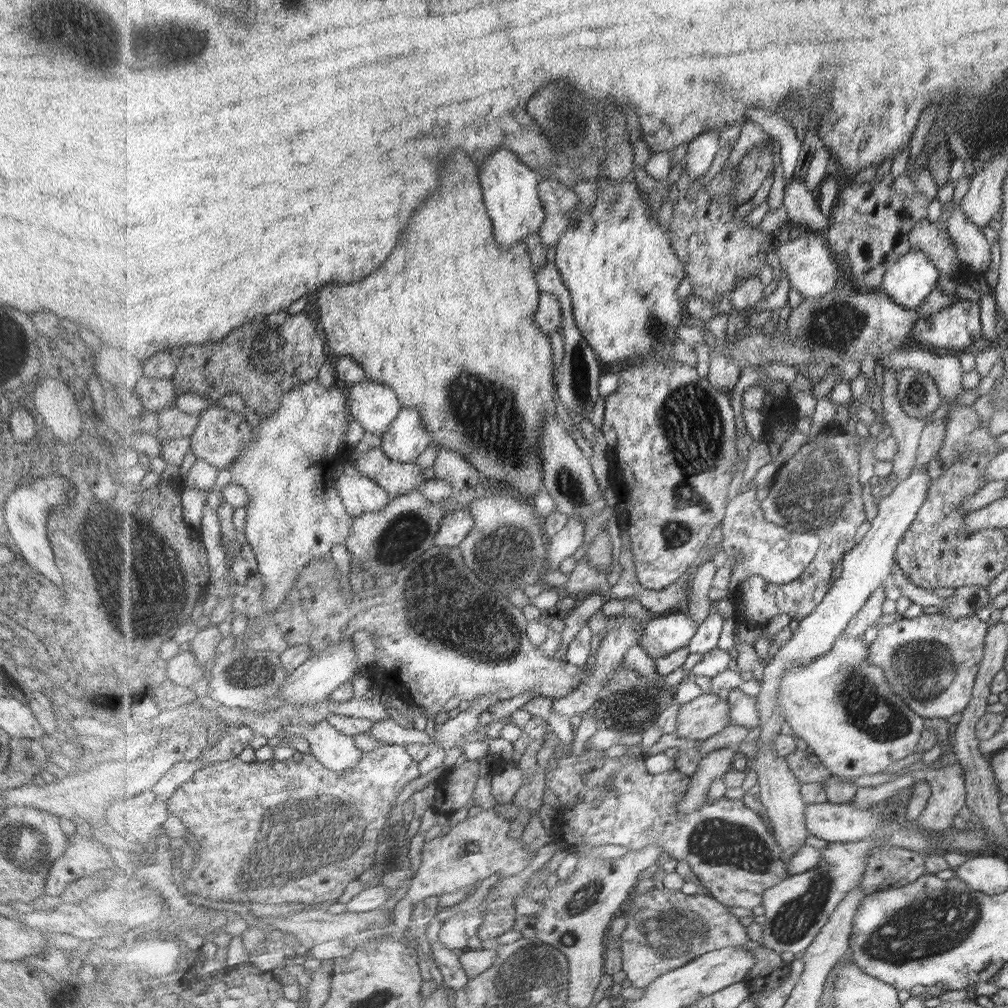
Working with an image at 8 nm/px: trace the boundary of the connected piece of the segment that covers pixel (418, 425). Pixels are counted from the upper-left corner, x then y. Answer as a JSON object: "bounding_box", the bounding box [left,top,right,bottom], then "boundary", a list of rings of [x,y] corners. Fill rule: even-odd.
{"bounding_box":[380,408,434,463],"boundary":[[[403,408],[388,432],[381,436],[380,447],[393,461],[414,463],[434,442],[431,436],[422,414],[415,408]]]}

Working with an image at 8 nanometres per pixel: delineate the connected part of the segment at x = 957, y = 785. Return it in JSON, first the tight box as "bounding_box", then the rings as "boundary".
{"bounding_box":[906,762,967,834],"boundary":[[[954,762],[949,766],[941,767],[938,770],[913,770],[906,773],[913,777],[914,781],[923,780],[931,790],[931,796],[928,799],[928,805],[921,812],[917,819],[917,824],[923,832],[929,834],[945,834],[953,829],[955,816],[959,814],[959,810],[966,806],[967,802],[967,783],[965,783],[965,769],[961,767],[961,763]]]}

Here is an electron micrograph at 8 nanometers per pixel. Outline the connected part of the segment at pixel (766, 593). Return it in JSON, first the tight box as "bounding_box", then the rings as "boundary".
{"bounding_box":[736,424,867,624],"boundary":[[[837,424],[810,436],[808,441],[787,461],[781,469],[772,475],[771,489],[769,495],[762,501],[764,515],[769,522],[778,524],[791,532],[816,533],[822,537],[822,545],[818,550],[817,557],[807,570],[789,584],[773,584],[766,578],[753,575],[746,578],[740,584],[742,602],[744,609],[736,615],[740,621],[754,620],[766,624],[771,618],[779,614],[788,614],[792,620],[801,622],[805,620],[821,604],[821,600],[831,590],[833,584],[833,572],[837,564],[844,560],[847,552],[851,552],[856,544],[859,544],[859,528],[863,528],[863,522],[867,520],[867,504],[863,504],[863,464],[859,464],[859,455],[856,450],[856,442],[859,436],[853,436],[847,432],[847,428],[840,428]]]}

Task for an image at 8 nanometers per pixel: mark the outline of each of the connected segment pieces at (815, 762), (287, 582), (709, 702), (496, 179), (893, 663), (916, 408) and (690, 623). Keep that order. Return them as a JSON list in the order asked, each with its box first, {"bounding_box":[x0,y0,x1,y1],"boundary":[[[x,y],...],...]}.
[{"bounding_box":[785,749,831,784],"boundary":[[[809,749],[797,750],[785,760],[789,762],[791,771],[803,784],[822,784],[831,777],[829,768]]]},{"bounding_box":[229,378,355,614],"boundary":[[[318,378],[307,381],[306,383],[300,384],[295,388],[292,388],[282,400],[281,408],[273,414],[273,416],[265,417],[265,420],[259,424],[259,427],[255,427],[252,430],[252,439],[242,448],[240,455],[234,460],[234,463],[230,466],[229,470],[232,474],[231,480],[234,484],[244,486],[249,493],[249,502],[246,504],[246,525],[244,533],[248,538],[249,544],[253,547],[254,552],[257,554],[259,559],[260,571],[264,578],[266,591],[262,601],[264,607],[269,612],[276,614],[278,608],[283,603],[287,602],[288,593],[295,588],[300,574],[306,570],[311,563],[319,561],[319,559],[331,560],[331,550],[337,546],[337,544],[345,545],[347,539],[353,533],[352,520],[354,517],[347,512],[346,504],[343,502],[342,496],[339,494],[338,488],[336,487],[335,473],[345,462],[352,462],[351,450],[346,451],[344,449],[343,442],[345,442],[345,434],[349,430],[349,422],[355,421],[352,418],[350,408],[347,406],[348,403],[348,390],[347,387],[340,383],[327,388],[325,385],[320,383]]]},{"bounding_box":[676,693,731,740],"boundary":[[[702,693],[682,705],[677,717],[676,735],[682,739],[707,740],[731,724],[728,699]]]},{"bounding_box":[478,148,546,249],"boundary":[[[501,148],[484,160],[478,175],[484,200],[494,222],[495,238],[502,249],[525,243],[529,234],[539,232],[546,219],[546,207],[538,187],[542,177],[532,166],[521,160],[510,148]]]},{"bounding_box":[868,612,990,718],"boundary":[[[938,612],[934,614],[922,613],[918,617],[912,619],[903,618],[893,624],[889,624],[879,629],[877,637],[870,646],[868,660],[870,660],[872,664],[880,666],[885,671],[887,682],[890,684],[893,692],[898,694],[907,703],[907,706],[909,706],[911,710],[914,710],[925,718],[951,718],[951,716],[955,716],[955,714],[965,711],[966,708],[970,706],[971,699],[974,698],[974,686],[981,669],[980,663],[986,654],[986,638],[989,632],[989,626],[990,625],[987,624],[987,621],[983,622],[983,620],[979,620],[976,615],[956,619],[955,617],[948,617],[947,615],[942,615]]]},{"bounding_box":[898,368,942,421],"boundary":[[[908,368],[898,371],[898,379],[901,407],[911,419],[923,421],[939,410],[942,396],[930,374]]]},{"bounding_box":[641,608,700,658],"boundary":[[[685,608],[681,612],[655,615],[643,624],[641,646],[653,658],[667,656],[689,646],[700,627]]]}]

